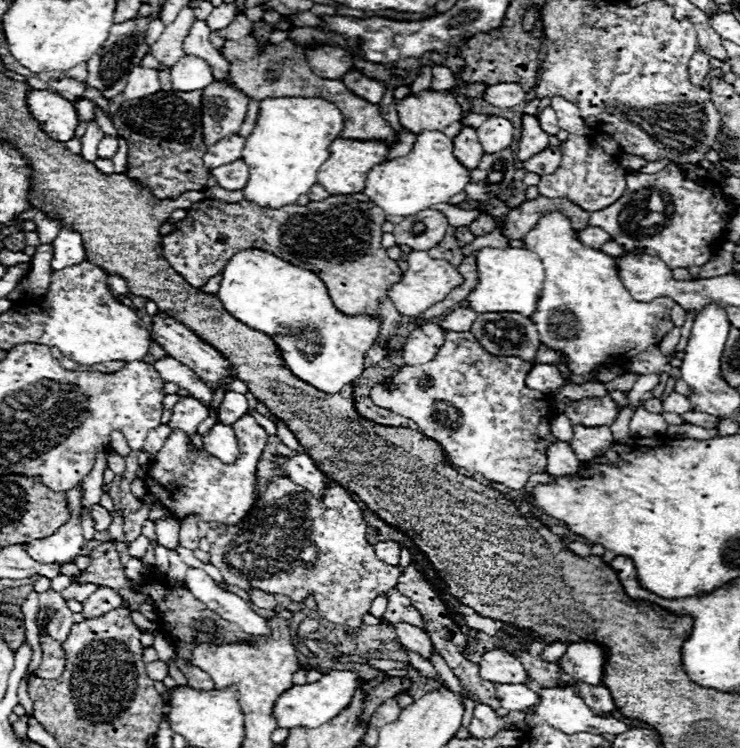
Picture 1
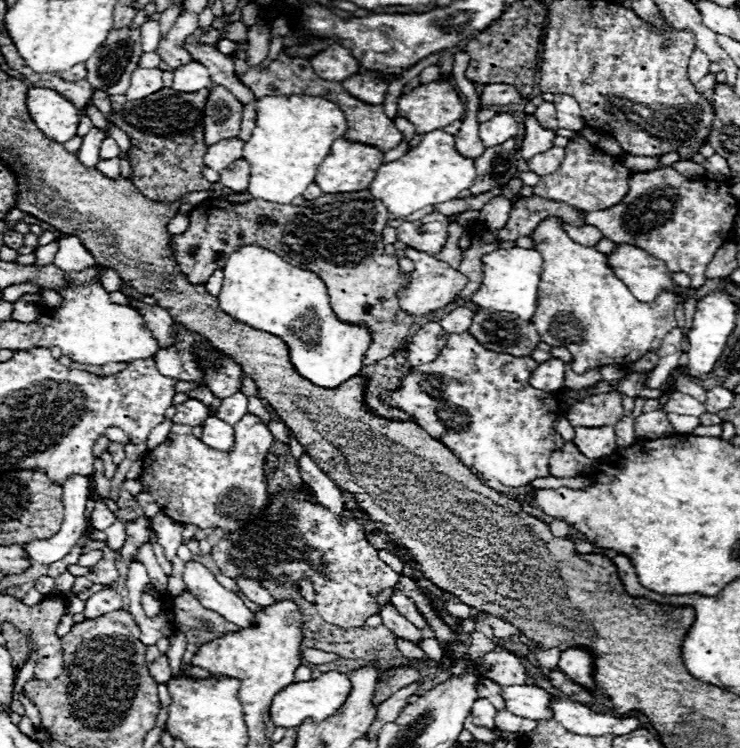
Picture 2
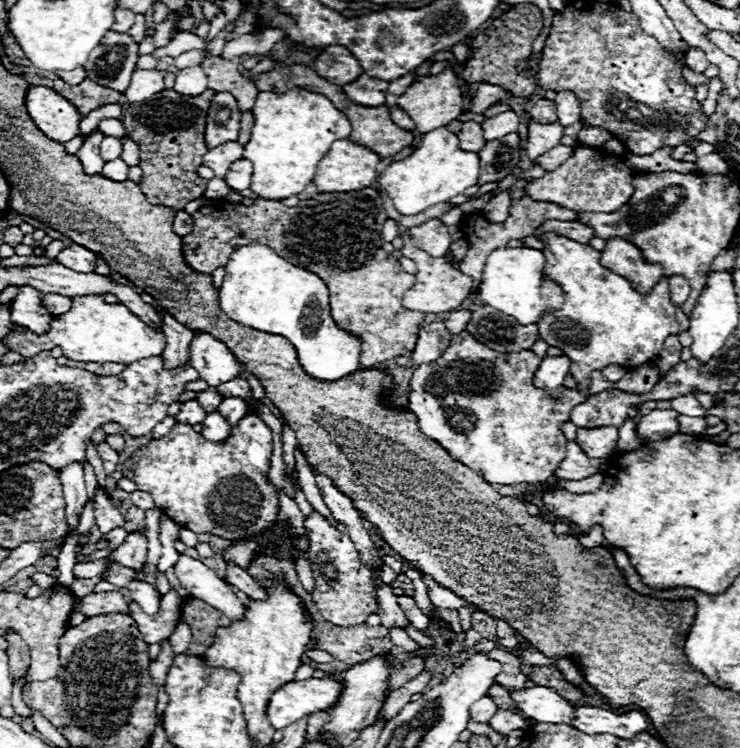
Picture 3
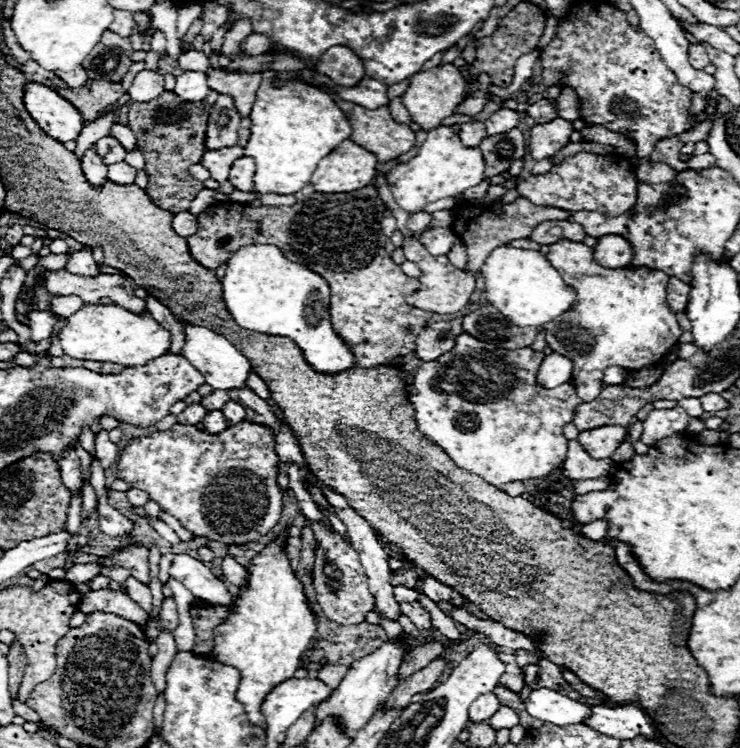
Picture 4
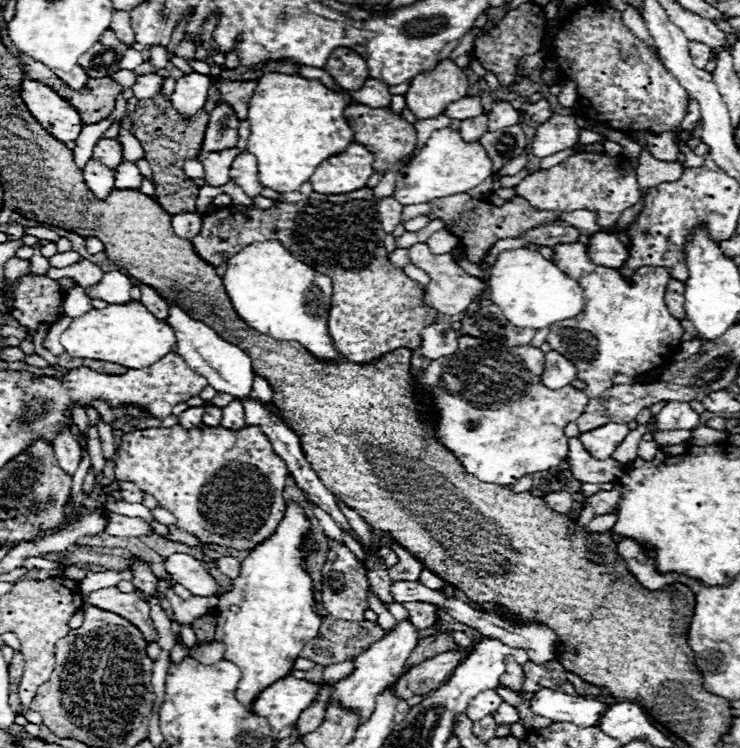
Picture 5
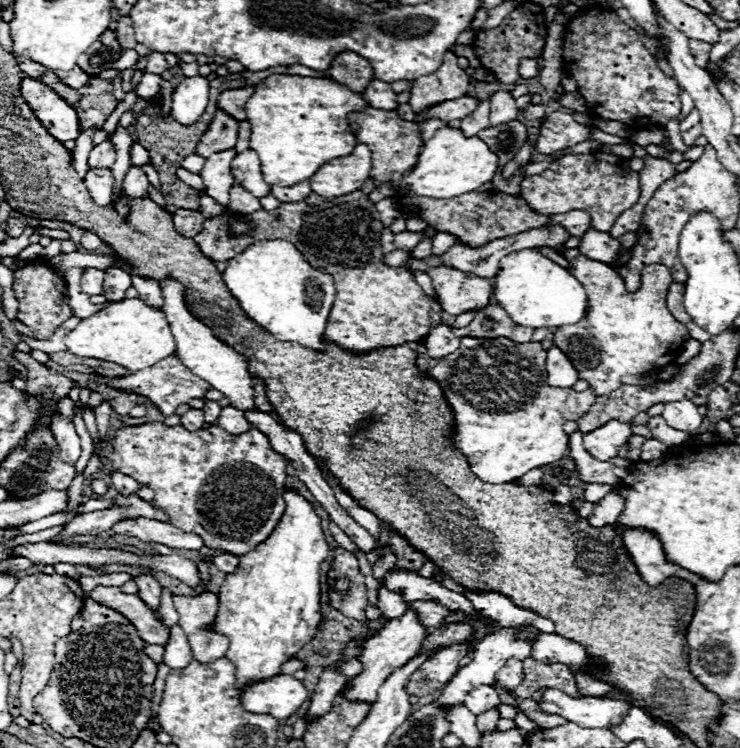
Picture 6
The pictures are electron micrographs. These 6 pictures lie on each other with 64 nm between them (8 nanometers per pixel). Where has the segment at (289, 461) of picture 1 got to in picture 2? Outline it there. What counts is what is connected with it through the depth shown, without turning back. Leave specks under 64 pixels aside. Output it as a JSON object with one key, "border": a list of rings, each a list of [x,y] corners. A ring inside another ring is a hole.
{"border":[[[302,454],[302,458],[298,460],[298,474],[302,484],[306,484],[316,500],[320,504],[324,504],[326,508],[330,508],[334,514],[340,514],[344,508],[344,494],[340,492],[340,488],[316,466],[316,462],[308,456]]]}

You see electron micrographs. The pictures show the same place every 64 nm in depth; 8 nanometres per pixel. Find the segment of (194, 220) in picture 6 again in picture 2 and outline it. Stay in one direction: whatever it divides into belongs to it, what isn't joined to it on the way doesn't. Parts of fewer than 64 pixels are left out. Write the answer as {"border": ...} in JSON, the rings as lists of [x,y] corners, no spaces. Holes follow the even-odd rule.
{"border":[[[176,214],[170,222],[168,222],[168,232],[170,234],[180,234],[184,232],[188,226],[188,216],[182,216],[182,214]]]}

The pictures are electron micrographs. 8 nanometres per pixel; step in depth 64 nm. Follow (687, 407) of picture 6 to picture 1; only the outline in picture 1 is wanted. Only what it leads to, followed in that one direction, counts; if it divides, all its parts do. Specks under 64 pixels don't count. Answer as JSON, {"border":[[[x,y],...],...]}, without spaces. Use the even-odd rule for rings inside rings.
{"border":[[[638,406],[630,418],[630,432],[634,436],[654,436],[666,430],[666,420],[662,414],[652,414],[644,406]]]}

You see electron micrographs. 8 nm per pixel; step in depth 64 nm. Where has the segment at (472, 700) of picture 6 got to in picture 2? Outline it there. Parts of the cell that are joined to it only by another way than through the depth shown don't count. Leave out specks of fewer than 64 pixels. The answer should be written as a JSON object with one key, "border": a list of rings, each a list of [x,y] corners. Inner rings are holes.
{"border":[[[478,698],[478,700],[474,702],[474,708],[472,708],[472,722],[474,722],[478,728],[490,728],[490,730],[494,730],[496,712],[497,710],[488,700]]]}

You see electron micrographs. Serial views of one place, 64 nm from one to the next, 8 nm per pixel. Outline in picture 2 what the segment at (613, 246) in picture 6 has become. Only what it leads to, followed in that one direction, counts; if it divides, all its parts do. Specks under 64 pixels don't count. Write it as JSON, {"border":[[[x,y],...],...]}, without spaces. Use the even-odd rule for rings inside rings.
{"border":[[[616,244],[616,248],[614,248],[614,252],[610,252],[608,254],[608,264],[610,264],[610,268],[614,270],[614,274],[630,288],[630,292],[640,300],[640,302],[650,302],[650,300],[654,300],[660,292],[664,292],[664,290],[668,290],[668,292],[674,292],[678,298],[680,298],[680,302],[686,302],[690,296],[694,296],[698,302],[704,298],[704,296],[708,296],[710,292],[714,292],[718,286],[720,286],[720,278],[712,278],[712,280],[706,280],[700,288],[684,288],[684,290],[680,290],[678,286],[674,286],[674,282],[672,282],[672,274],[668,272],[668,268],[666,268],[666,264],[662,264],[662,260],[656,260],[656,258],[652,258],[648,252],[642,252],[640,248],[634,248],[634,246],[630,246],[630,244]]]}

